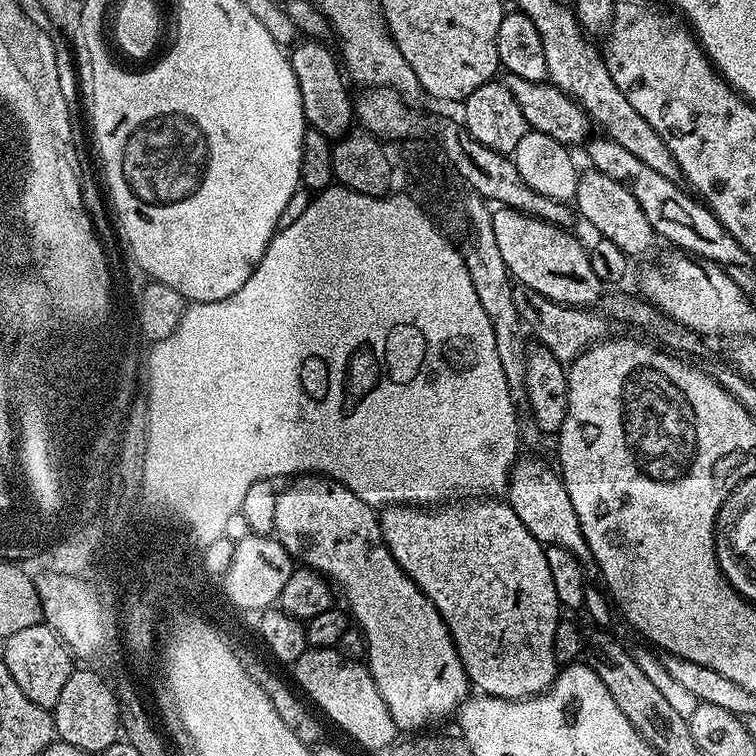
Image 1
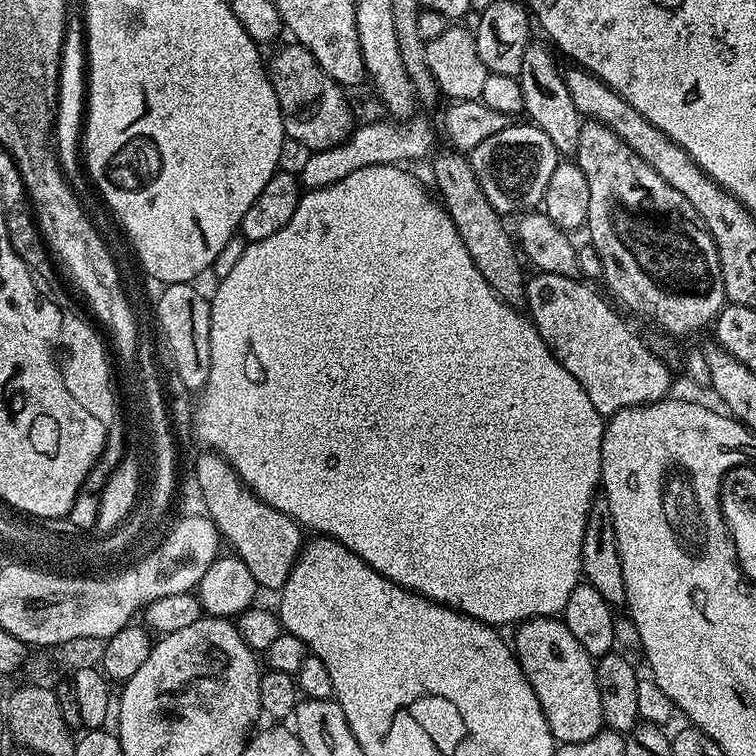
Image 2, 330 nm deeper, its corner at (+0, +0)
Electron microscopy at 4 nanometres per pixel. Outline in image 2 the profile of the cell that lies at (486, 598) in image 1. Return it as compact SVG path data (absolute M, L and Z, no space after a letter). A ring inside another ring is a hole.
M554 616L526 620L515 632L516 659L520 661L534 694L538 694L538 702L557 745L586 742L597 736L604 728L602 697L598 694L594 658L582 650L582 642L570 634L563 619Z

